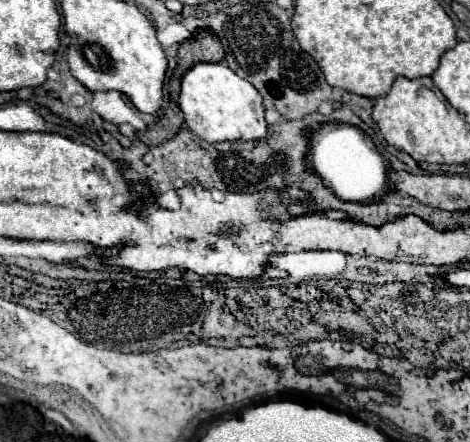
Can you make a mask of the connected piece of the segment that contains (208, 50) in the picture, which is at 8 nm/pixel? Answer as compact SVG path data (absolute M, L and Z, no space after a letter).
M205 29L195 33L185 43L181 43L175 73L185 73L197 63L219 63L223 59L225 59L225 51L219 37Z

